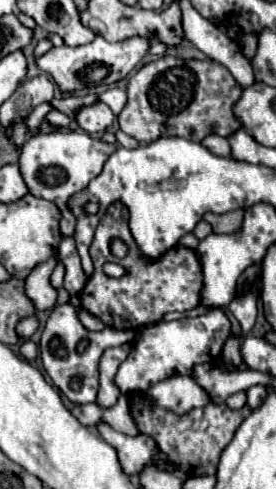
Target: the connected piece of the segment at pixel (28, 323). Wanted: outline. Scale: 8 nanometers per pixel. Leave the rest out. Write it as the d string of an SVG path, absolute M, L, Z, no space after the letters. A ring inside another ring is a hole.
M29 315L29 317L25 317L25 319L21 319L21 321L17 323L17 335L19 335L21 339L29 339L29 337L37 331L37 327L39 327L37 315Z

